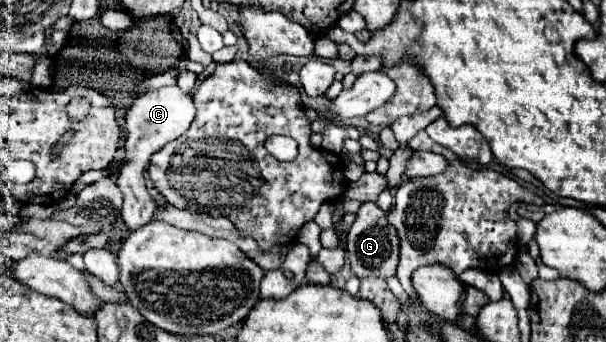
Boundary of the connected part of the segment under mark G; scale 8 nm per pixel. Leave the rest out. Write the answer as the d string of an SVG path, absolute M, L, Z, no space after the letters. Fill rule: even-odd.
M377 202L361 204L357 218L351 226L351 232L347 236L347 254L349 254L351 270L357 278L379 276L387 280L395 276L399 264L399 234L397 228L387 220L387 212L381 210Z

